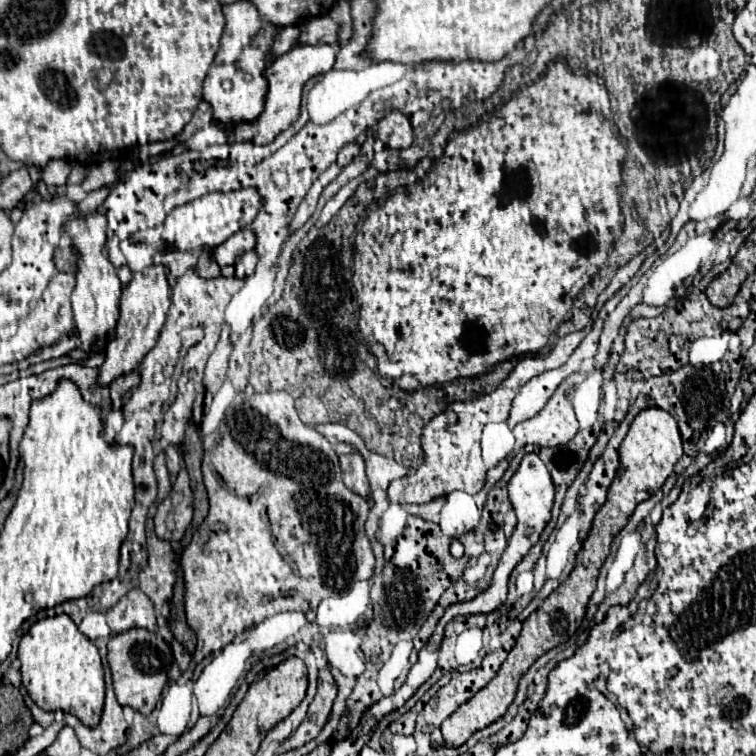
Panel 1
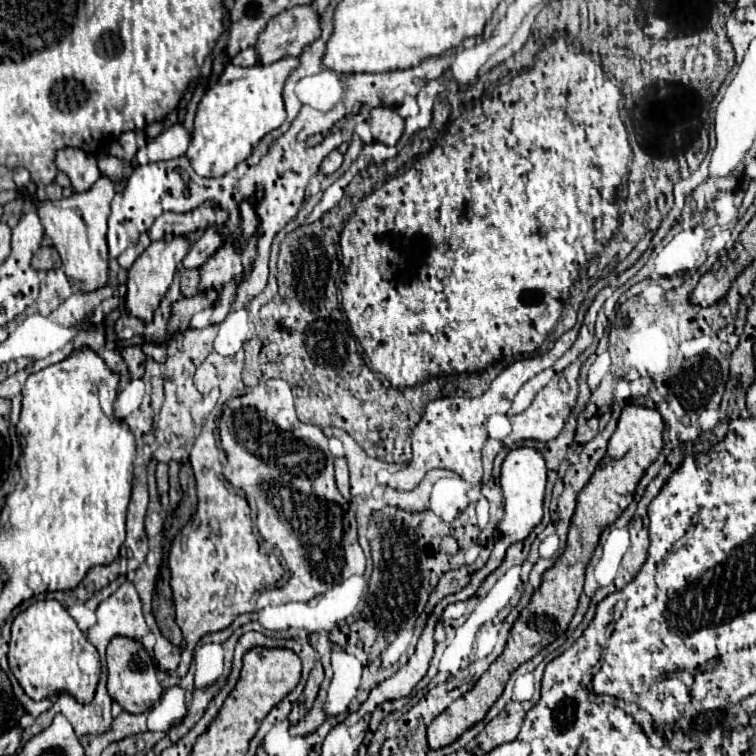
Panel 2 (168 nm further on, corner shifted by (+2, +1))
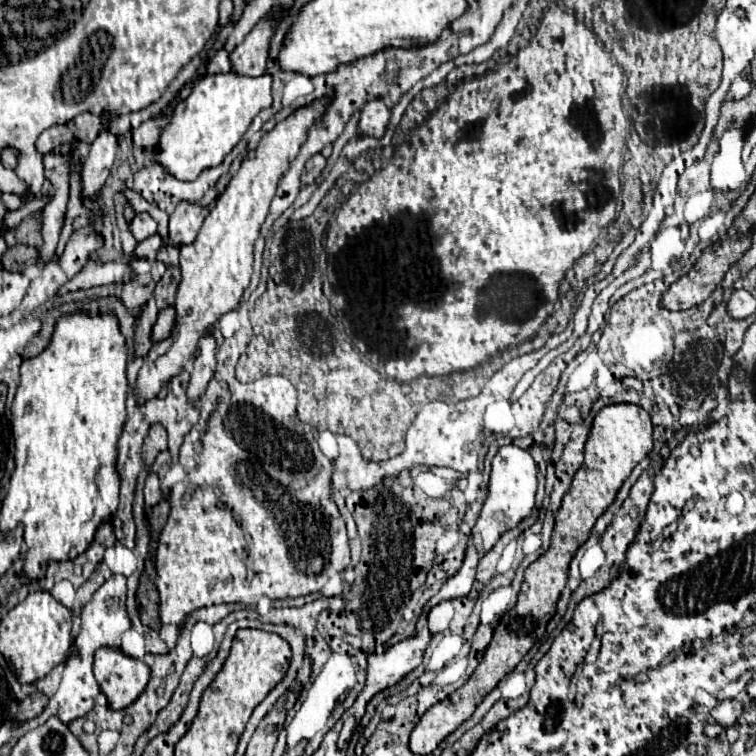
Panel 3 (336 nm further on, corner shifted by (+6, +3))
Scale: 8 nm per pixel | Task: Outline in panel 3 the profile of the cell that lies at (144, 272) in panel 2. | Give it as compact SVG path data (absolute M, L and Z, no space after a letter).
M179 203L169 219L167 243L175 247L181 243L193 243L207 211L209 207L201 207L199 203Z

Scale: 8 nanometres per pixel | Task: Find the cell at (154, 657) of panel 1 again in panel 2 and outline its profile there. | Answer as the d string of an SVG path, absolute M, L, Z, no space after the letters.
M113 637L107 647L107 691L113 701L117 701L129 713L145 713L149 711L161 697L163 687L157 679L155 659L147 653L147 649L129 637Z

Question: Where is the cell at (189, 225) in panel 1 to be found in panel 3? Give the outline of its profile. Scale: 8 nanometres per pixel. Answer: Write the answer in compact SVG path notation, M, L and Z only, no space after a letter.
M135 213L135 217L129 221L129 231L137 241L143 241L157 233L157 223L147 213Z

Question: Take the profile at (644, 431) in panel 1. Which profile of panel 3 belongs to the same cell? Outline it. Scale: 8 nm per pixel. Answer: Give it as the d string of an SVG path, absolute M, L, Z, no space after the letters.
M615 403L605 405L593 419L587 441L585 441L585 461L581 469L575 473L571 489L565 493L563 503L555 515L555 527L551 533L551 547L525 569L525 579L519 591L517 605L501 617L499 625L493 629L493 639L487 645L479 665L473 675L447 699L435 703L425 711L421 721L411 731L409 749L417 755L429 755L449 733L453 733L463 721L471 717L475 707L483 701L483 697L507 675L515 669L515 665L525 657L525 653L533 647L535 639L541 639L549 619L555 615L555 603L567 583L569 561L583 545L591 533L595 519L613 503L619 487L631 475L633 467L643 461L651 449L651 417L649 413L631 403Z

